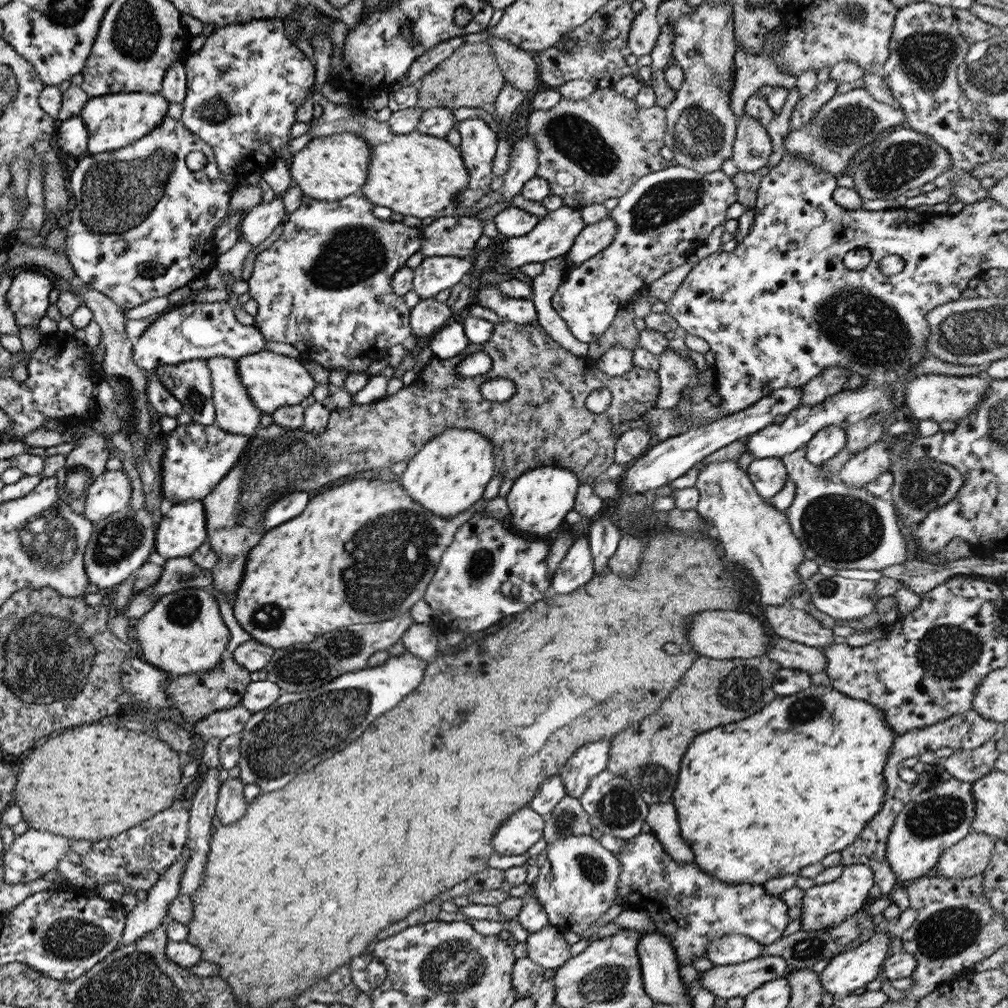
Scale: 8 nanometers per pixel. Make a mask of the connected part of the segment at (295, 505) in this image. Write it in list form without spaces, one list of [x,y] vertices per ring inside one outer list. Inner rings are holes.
[[[293,492],[275,500],[263,516],[262,524],[265,532],[302,514],[309,499],[307,492]]]

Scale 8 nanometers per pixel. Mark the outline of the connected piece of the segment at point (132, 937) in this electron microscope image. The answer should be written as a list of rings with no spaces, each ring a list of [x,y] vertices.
[[[185,845],[178,858],[160,875],[160,880],[147,890],[147,897],[126,913],[122,944],[136,942],[167,918],[168,905],[180,893],[180,878],[190,857],[191,848]]]

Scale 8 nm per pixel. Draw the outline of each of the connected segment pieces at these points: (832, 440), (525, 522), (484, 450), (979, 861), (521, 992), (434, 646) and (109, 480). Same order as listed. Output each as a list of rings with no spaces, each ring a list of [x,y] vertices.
[[[830,425],[812,437],[807,444],[806,458],[812,465],[826,463],[847,443],[846,431],[839,426]]]
[[[542,465],[523,472],[505,497],[511,514],[506,520],[508,526],[529,537],[554,537],[567,527],[565,516],[573,510],[580,485],[576,474],[564,467]]]
[[[446,428],[408,461],[398,482],[411,500],[442,518],[450,518],[483,498],[485,486],[495,474],[494,459],[493,444],[485,434],[471,428]]]
[[[971,830],[940,855],[932,875],[968,878],[981,874],[991,859],[994,847],[995,840],[992,837]]]
[[[528,957],[519,958],[514,963],[512,984],[518,998],[535,997],[544,981],[545,968],[532,962]]]
[[[412,624],[401,638],[406,652],[425,661],[431,661],[439,650],[437,632],[426,624]]]
[[[122,469],[106,470],[87,487],[83,515],[94,523],[104,520],[128,507],[130,494],[132,488],[126,473]]]

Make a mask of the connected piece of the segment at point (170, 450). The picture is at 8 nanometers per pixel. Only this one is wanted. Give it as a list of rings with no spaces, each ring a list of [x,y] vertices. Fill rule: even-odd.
[[[200,423],[178,424],[173,430],[163,436],[165,455],[161,464],[161,495],[170,498],[175,503],[202,500],[222,480],[223,476],[237,465],[239,458],[245,453],[251,436],[232,434],[222,430],[218,425],[203,425]]]

